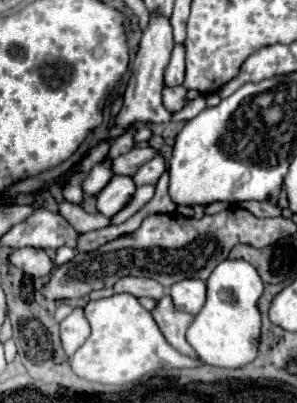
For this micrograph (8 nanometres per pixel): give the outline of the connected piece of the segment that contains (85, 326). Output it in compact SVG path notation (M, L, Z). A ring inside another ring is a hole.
M74 308L74 312L60 322L60 340L66 348L68 358L88 340L90 336L90 324L84 316L82 308Z

